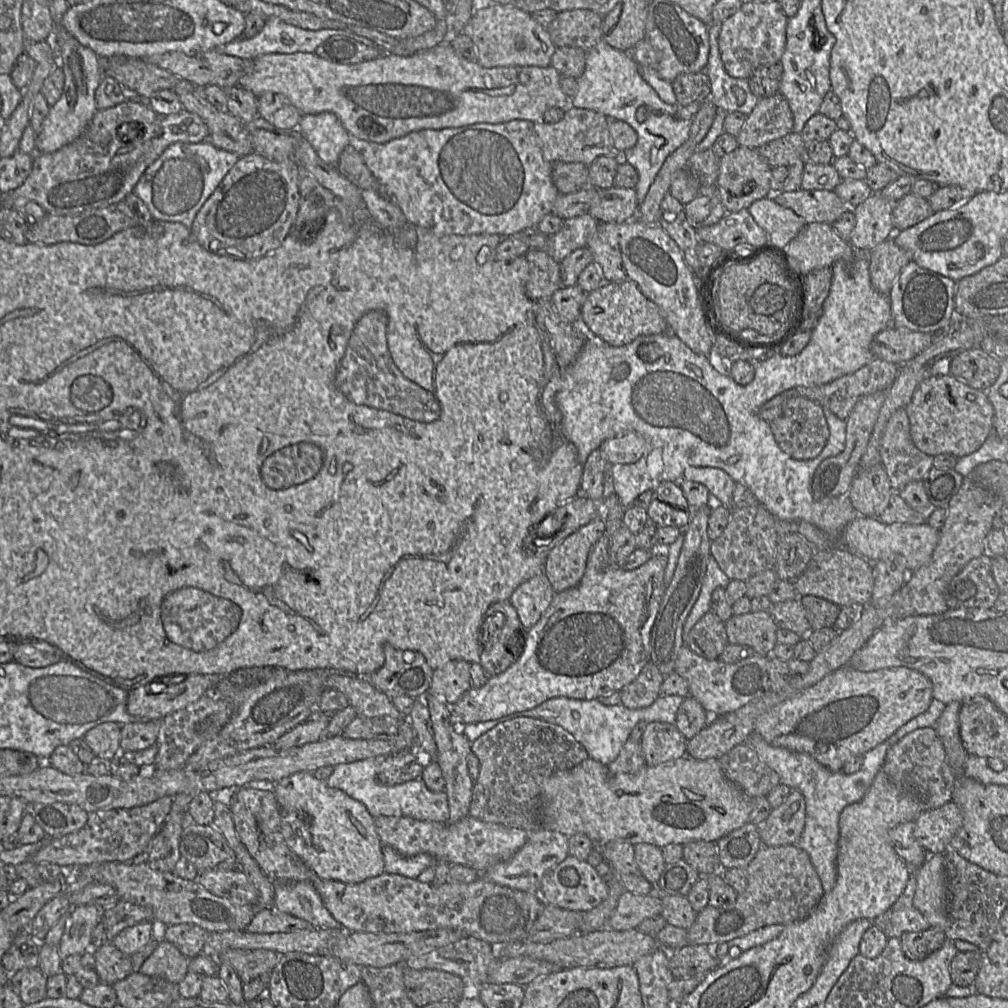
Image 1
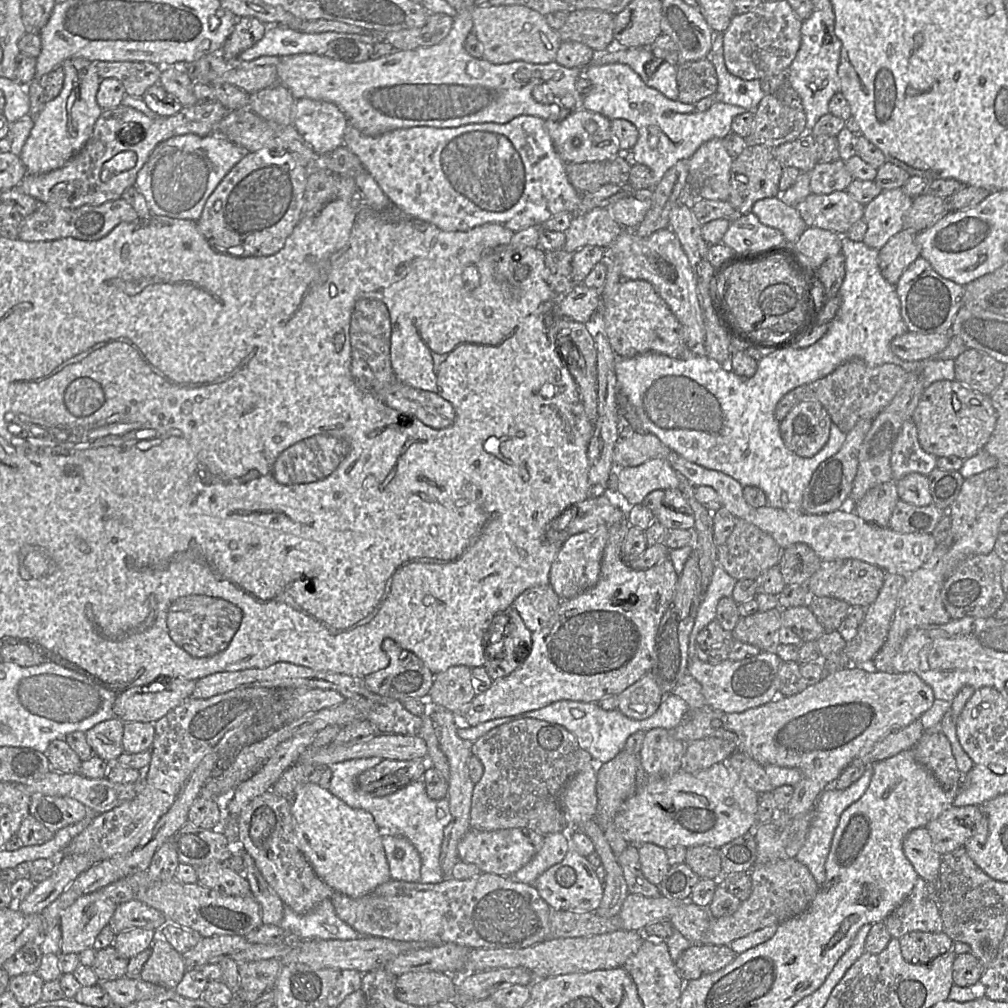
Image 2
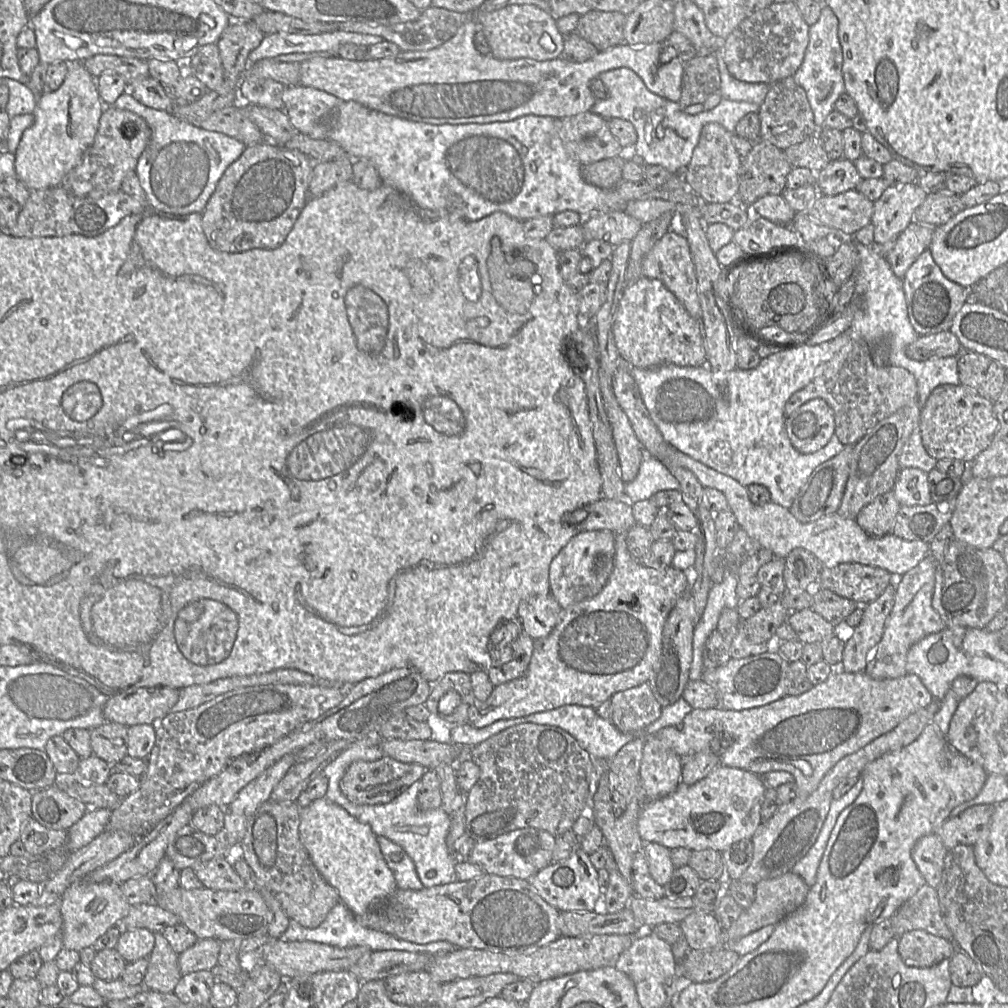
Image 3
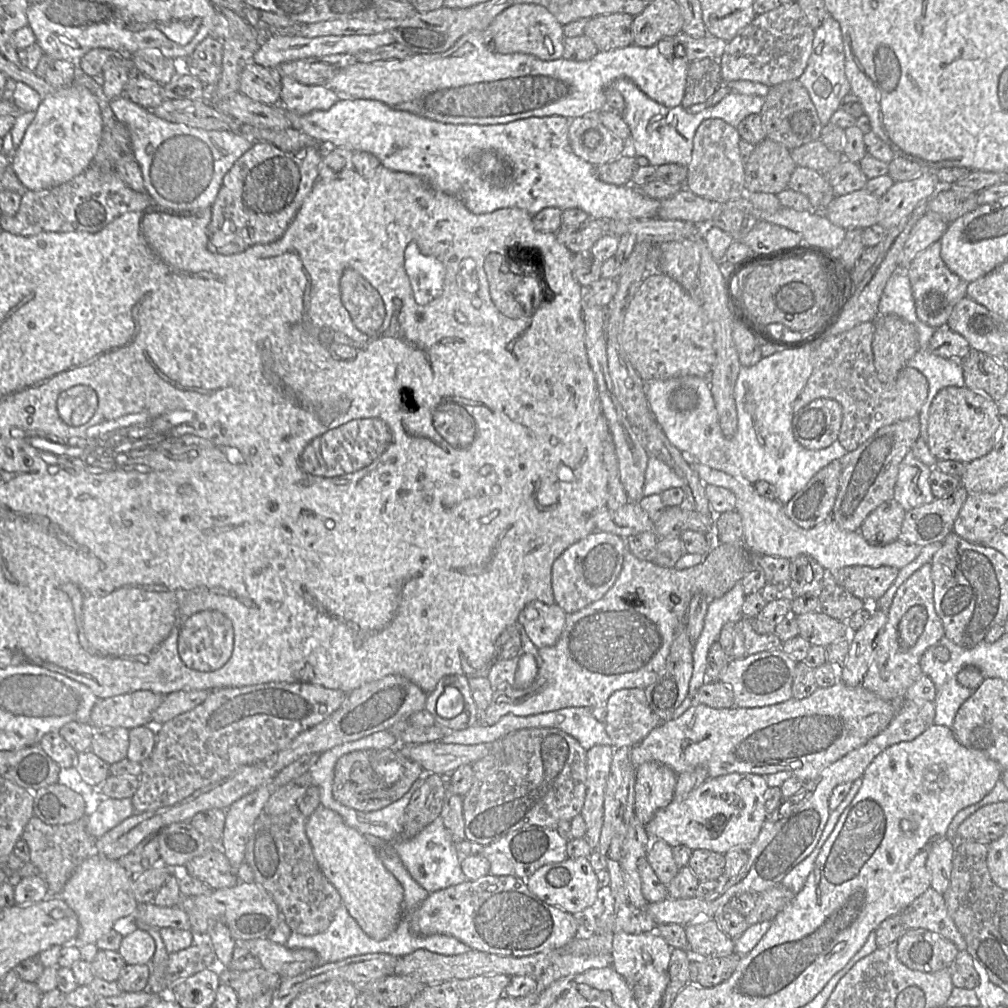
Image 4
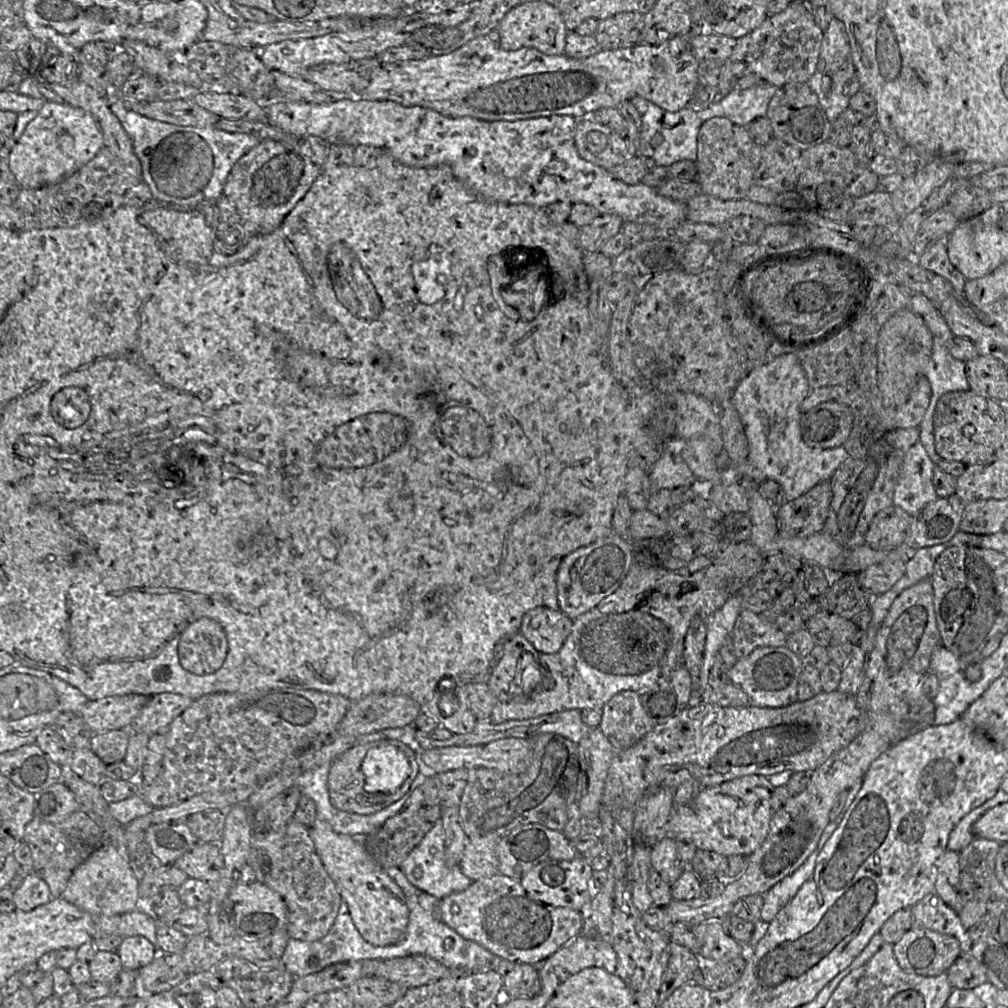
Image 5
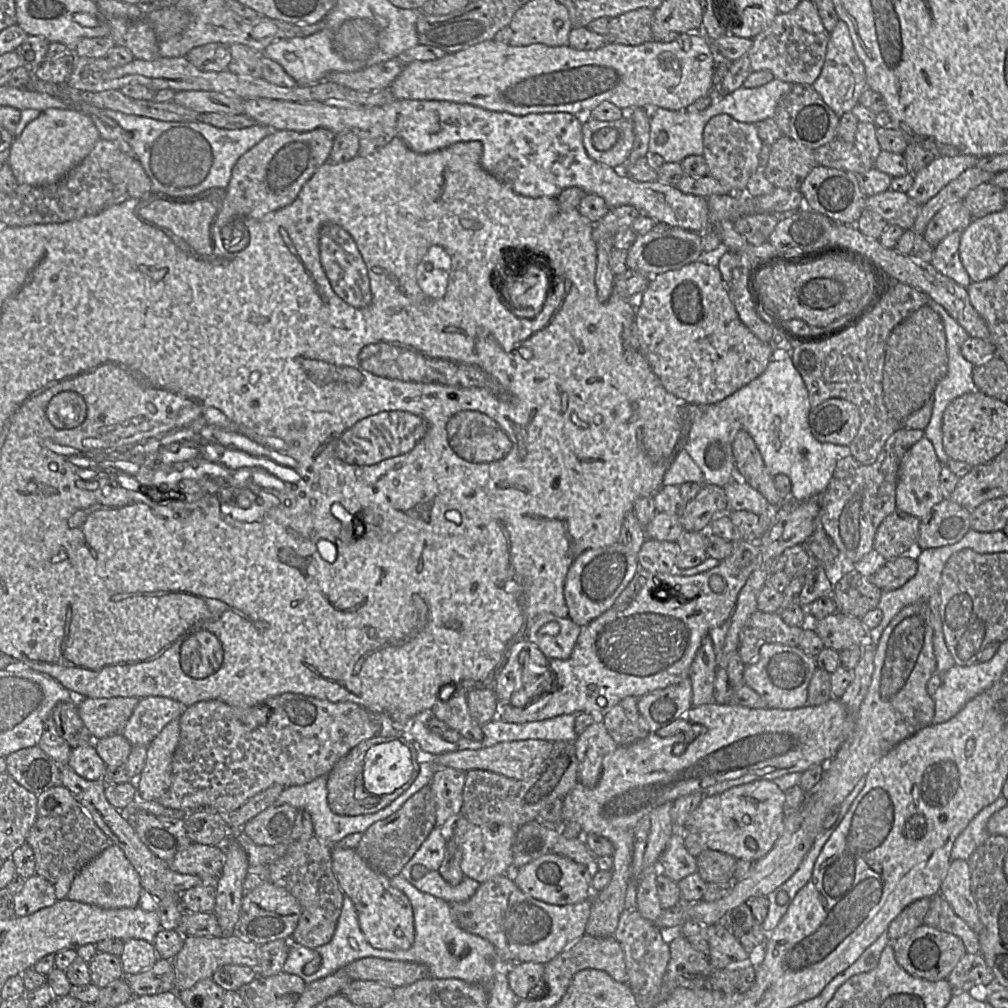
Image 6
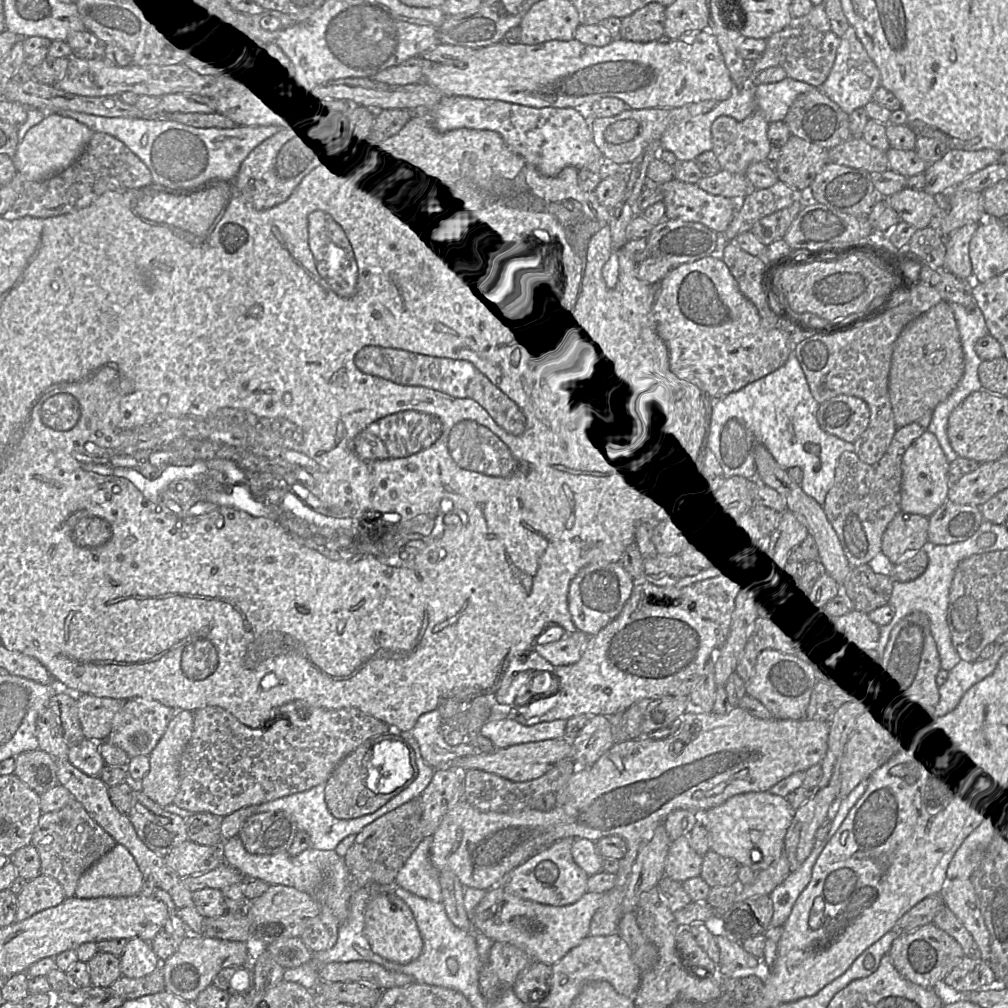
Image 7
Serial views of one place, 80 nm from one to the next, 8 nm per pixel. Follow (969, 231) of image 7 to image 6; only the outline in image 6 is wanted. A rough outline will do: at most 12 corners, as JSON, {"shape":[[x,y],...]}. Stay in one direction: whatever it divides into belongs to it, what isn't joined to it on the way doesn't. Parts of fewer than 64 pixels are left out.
{"shape":[[962,231],[945,236],[931,265],[967,288],[971,279],[959,256]]}

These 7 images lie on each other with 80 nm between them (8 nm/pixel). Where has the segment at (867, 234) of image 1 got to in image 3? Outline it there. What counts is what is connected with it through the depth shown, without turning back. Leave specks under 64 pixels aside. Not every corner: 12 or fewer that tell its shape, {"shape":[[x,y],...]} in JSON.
{"shape":[[890,186],[873,203],[874,244],[886,247],[913,221],[928,192]]}

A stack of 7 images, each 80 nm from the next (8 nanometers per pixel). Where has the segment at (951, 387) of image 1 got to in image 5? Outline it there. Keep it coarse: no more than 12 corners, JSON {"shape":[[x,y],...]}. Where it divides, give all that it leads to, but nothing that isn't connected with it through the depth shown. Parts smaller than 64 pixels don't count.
{"shape":[[971,390],[943,394],[933,415],[936,453],[988,462],[1006,411]]}

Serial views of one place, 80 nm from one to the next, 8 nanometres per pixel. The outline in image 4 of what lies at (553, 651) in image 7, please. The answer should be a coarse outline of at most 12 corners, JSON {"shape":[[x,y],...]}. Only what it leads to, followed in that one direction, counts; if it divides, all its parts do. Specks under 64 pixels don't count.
{"shape":[[536,600],[518,616],[539,649],[557,643],[566,612]]}

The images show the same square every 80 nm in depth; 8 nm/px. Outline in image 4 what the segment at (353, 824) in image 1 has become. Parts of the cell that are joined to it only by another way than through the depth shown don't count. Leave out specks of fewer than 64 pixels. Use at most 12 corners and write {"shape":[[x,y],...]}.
{"shape":[[319,805],[315,860],[372,939],[404,914],[404,890],[365,836]]}

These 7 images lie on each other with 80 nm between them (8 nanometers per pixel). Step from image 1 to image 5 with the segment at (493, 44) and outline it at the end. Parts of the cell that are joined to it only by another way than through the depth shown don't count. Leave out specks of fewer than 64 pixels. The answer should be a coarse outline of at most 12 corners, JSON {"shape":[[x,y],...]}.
{"shape":[[530,1],[497,30],[504,51],[531,47],[564,54],[568,30],[559,10]]}

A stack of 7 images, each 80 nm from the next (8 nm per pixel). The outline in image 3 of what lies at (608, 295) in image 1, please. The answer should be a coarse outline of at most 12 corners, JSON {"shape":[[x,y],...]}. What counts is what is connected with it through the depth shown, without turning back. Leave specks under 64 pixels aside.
{"shape":[[658,279],[623,290],[622,363],[707,364],[701,322]]}

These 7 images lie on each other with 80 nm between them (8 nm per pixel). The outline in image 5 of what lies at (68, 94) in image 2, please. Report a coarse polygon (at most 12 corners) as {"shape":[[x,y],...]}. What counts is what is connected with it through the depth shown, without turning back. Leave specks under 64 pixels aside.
{"shape":[[46,101],[7,163],[21,188],[69,177],[103,146],[91,113]]}

